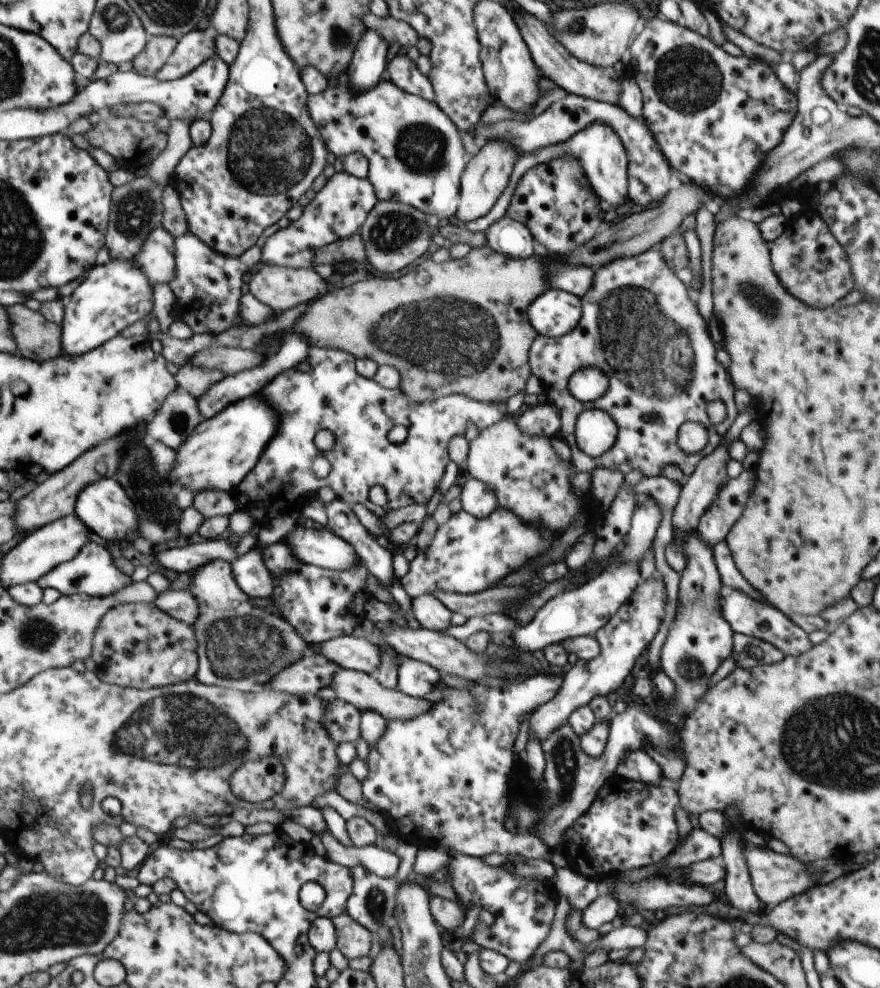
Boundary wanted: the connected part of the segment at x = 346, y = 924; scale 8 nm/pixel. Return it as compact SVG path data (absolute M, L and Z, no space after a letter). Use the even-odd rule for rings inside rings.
M347 912L334 918L337 930L337 948L348 958L368 956L371 932L357 923Z

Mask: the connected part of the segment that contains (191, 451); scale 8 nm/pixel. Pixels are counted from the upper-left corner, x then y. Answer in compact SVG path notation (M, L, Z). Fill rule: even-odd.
M256 396L230 403L215 417L202 419L196 430L177 448L176 458L172 468L167 472L167 479L180 488L189 488L194 494L200 491L215 490L230 492L244 480L244 477L252 470L267 442L277 434L279 416L277 412L268 406L266 402L258 400Z

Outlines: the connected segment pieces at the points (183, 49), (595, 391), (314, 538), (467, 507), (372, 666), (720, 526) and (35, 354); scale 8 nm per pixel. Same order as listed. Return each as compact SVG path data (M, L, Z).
M192 31L180 39L167 64L154 77L161 81L173 80L179 83L183 76L208 60L214 50L216 50L214 37L205 36L202 31Z
M580 369L570 376L567 387L569 394L590 404L608 390L609 380L598 369Z
M297 526L284 539L297 559L307 565L345 571L356 569L360 562L353 544L329 530Z
M474 477L464 484L459 496L463 509L478 518L488 516L498 506L494 492Z
M346 635L321 645L320 649L310 646L310 651L323 654L328 660L338 663L342 669L354 669L375 675L381 665L381 648L368 638Z
M743 470L740 476L729 479L714 496L696 528L699 537L709 547L713 548L714 543L725 540L733 524L742 516L756 479L755 470Z
M22 305L7 307L18 355L36 363L63 356L62 326L48 320L40 311Z

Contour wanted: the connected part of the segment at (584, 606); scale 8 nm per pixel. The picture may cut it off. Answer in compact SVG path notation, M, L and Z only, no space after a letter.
M646 496L636 508L631 520L631 527L626 535L619 557L614 559L596 578L553 596L546 601L527 624L513 632L513 644L520 652L536 652L547 646L562 643L566 639L594 634L616 614L616 611L629 600L629 596L639 585L640 562L644 554L652 548L659 522L662 519L659 504L652 497Z

